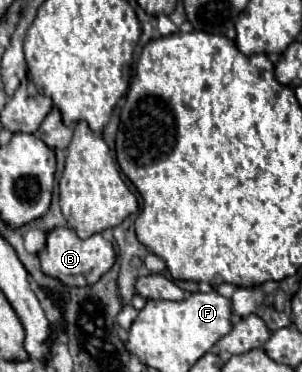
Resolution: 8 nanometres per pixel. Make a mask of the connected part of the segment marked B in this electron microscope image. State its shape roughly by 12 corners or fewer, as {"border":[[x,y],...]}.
{"border":[[55,227],[41,269],[69,287],[95,283],[113,267],[101,233],[79,239]]}

